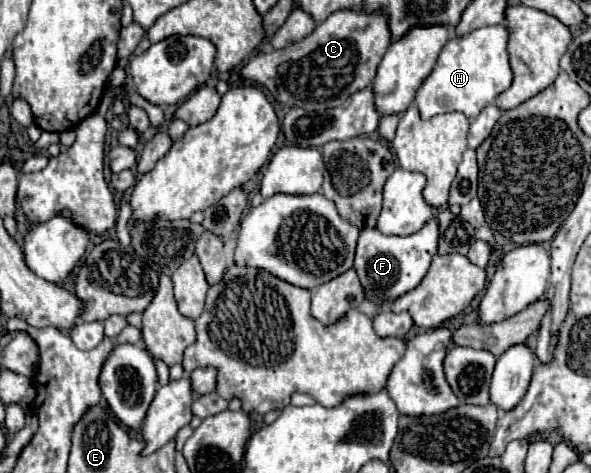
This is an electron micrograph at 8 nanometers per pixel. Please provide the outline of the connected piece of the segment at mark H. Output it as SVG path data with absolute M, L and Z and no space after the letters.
M482 27L464 37L450 37L442 47L434 71L426 77L416 93L416 105L422 119L430 119L440 113L460 111L468 119L474 119L488 103L512 85L512 69L508 63L508 27Z

